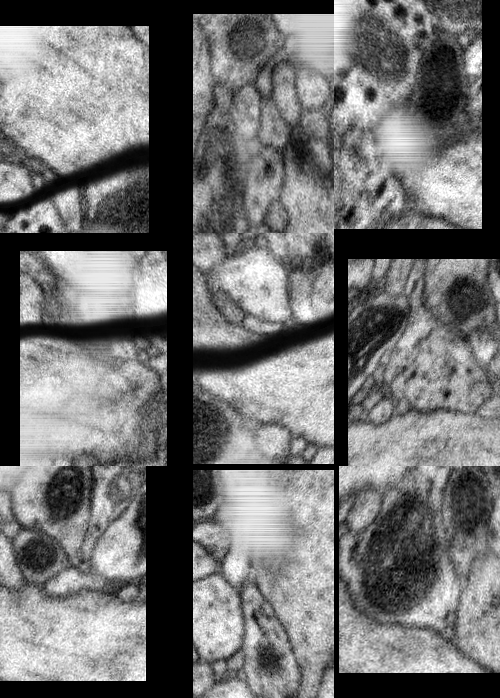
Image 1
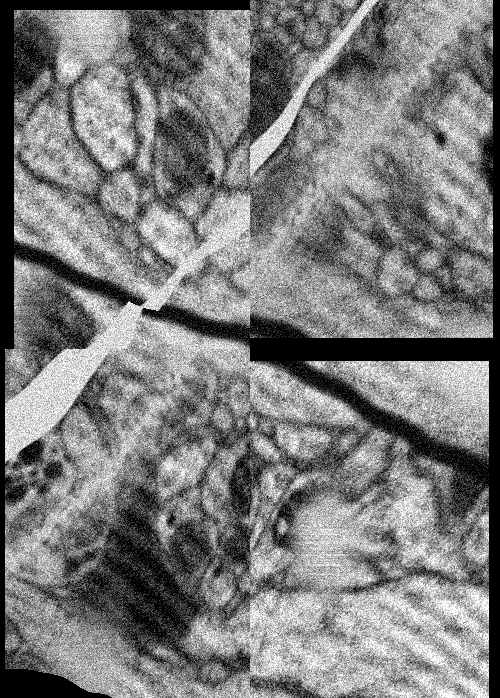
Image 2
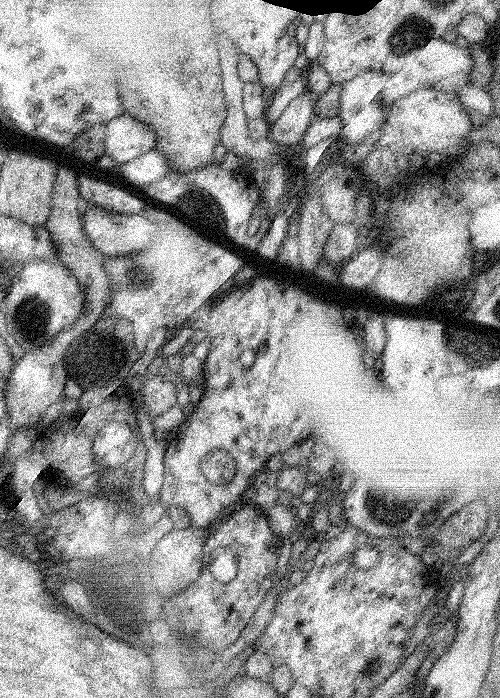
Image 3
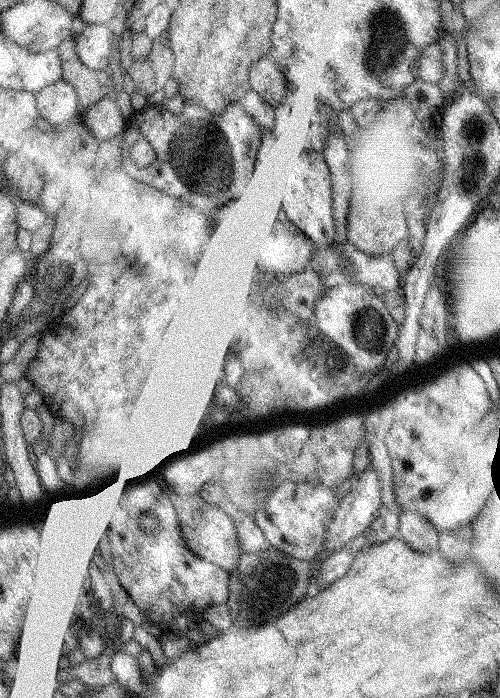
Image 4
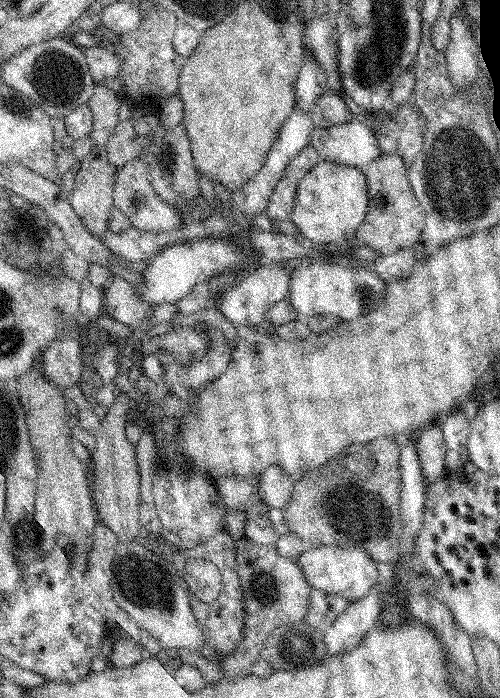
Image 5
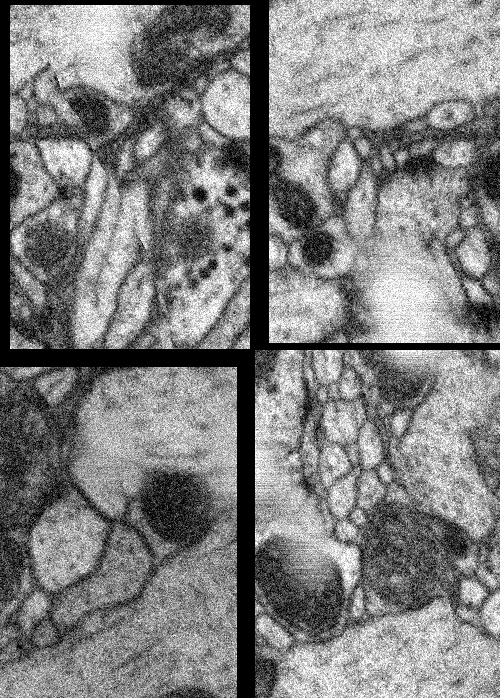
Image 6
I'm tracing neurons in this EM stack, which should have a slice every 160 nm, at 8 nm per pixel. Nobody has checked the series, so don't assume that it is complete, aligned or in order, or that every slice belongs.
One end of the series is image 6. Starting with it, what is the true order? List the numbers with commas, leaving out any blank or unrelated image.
6, 2, 1, 5, 4, 3

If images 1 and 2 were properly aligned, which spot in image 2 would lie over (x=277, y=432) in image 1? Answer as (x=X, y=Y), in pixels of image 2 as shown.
(x=243, y=366)

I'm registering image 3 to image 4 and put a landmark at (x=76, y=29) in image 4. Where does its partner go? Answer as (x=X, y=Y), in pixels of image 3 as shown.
(x=316, y=94)

